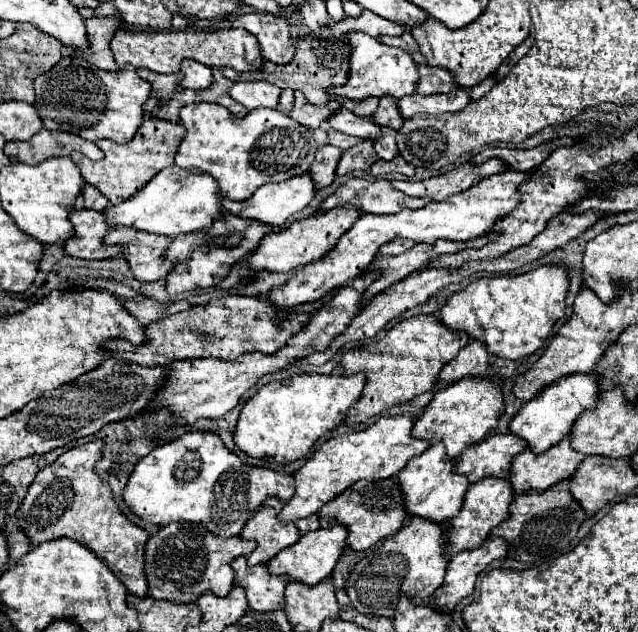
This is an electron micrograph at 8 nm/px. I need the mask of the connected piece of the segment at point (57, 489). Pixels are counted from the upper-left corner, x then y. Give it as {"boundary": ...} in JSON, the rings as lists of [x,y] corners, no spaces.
{"boundary":[[[91,440],[67,450],[53,464],[39,470],[27,490],[23,504],[19,506],[19,528],[27,532],[31,548],[39,546],[45,540],[77,540],[111,568],[111,572],[123,582],[129,594],[147,596],[143,548],[149,540],[149,534],[143,528],[131,524],[121,514],[113,500],[111,488],[99,480],[95,464],[101,458],[101,448],[101,440]]]}

